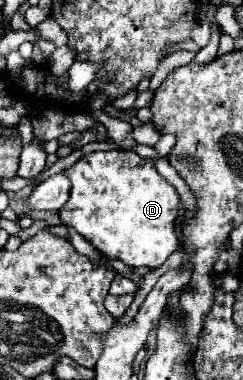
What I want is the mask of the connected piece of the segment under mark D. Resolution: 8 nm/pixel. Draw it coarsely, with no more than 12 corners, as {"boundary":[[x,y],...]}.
{"boundary":[[95,151],[59,211],[97,251],[161,267],[179,195],[151,159]]}

